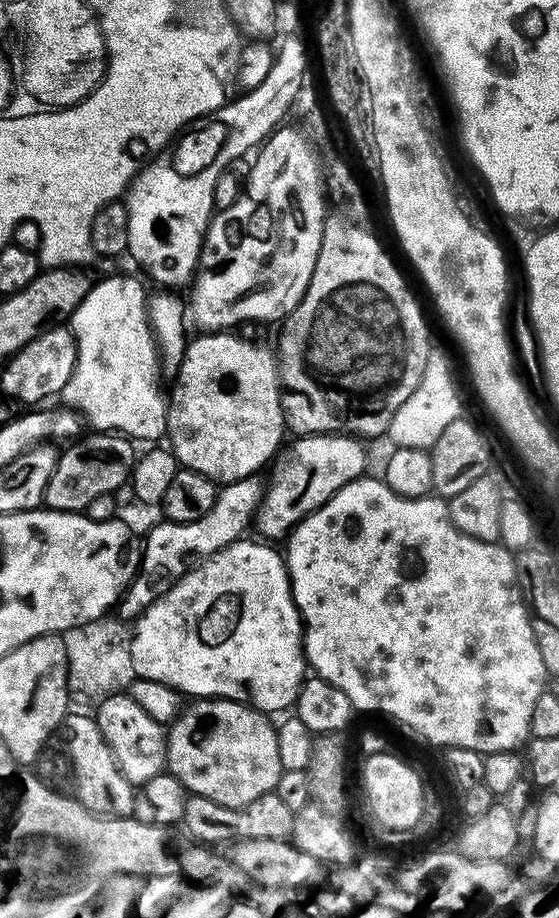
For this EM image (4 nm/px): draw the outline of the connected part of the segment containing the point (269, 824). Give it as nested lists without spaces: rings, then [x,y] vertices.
[[[277,792],[262,794],[262,798],[254,798],[241,808],[222,806],[210,798],[189,795],[184,811],[182,828],[189,832],[187,835],[193,841],[209,846],[227,845],[233,840],[245,840],[246,838],[278,838],[286,840],[291,837],[294,826],[295,811],[282,802]]]

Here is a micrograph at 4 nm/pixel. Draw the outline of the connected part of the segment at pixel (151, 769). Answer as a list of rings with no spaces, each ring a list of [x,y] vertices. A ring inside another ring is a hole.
[[[131,694],[105,696],[99,701],[100,709],[94,712],[96,725],[102,730],[104,740],[110,746],[122,774],[134,786],[150,782],[160,772],[165,771],[168,745],[165,729],[138,702],[134,702]]]

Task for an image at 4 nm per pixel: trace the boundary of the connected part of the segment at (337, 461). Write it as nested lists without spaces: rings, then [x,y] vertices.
[[[321,434],[297,435],[295,439],[271,461],[272,477],[266,480],[264,497],[256,508],[254,528],[272,542],[279,536],[287,537],[299,520],[318,510],[342,486],[365,475],[367,469],[364,467],[368,464],[368,452],[357,437]]]

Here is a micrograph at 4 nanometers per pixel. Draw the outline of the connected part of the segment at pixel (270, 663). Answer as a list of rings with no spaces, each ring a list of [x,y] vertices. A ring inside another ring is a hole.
[[[248,539],[235,540],[234,543],[226,546],[222,551],[207,557],[199,565],[201,568],[197,572],[195,570],[185,572],[145,612],[141,612],[139,616],[135,617],[132,654],[136,675],[139,679],[162,682],[166,686],[176,688],[188,698],[224,698],[229,695],[228,684],[233,684],[241,692],[239,695],[247,703],[251,704],[253,708],[259,708],[265,714],[280,712],[283,708],[291,709],[295,705],[300,693],[300,687],[302,687],[306,679],[306,673],[304,673],[304,668],[306,672],[306,655],[304,653],[304,626],[300,619],[300,611],[296,608],[296,603],[292,597],[292,584],[288,580],[288,566],[284,563],[283,555],[279,551],[276,553],[272,549],[275,547],[271,543],[260,542],[264,544],[255,544],[254,541]]]

